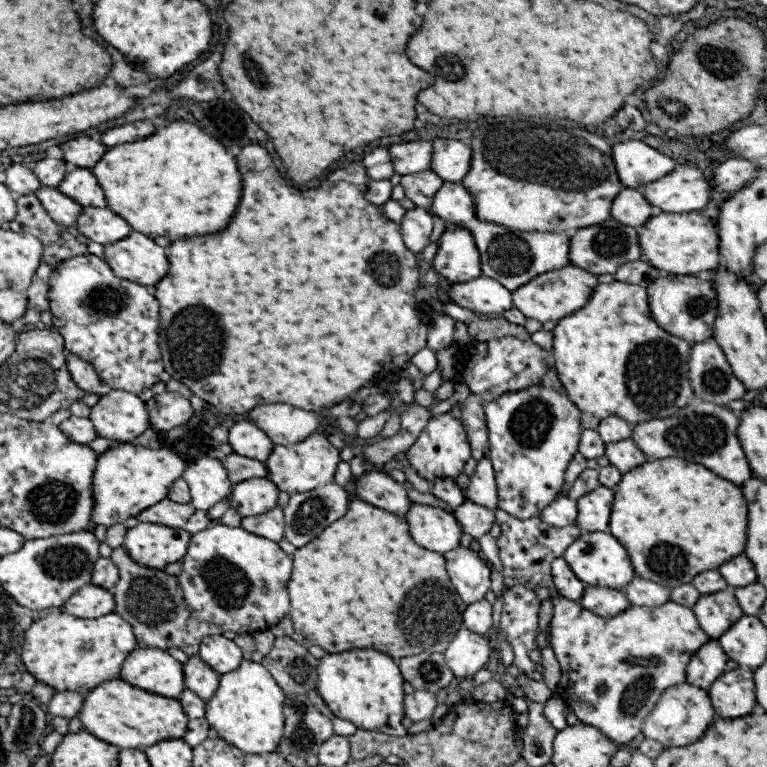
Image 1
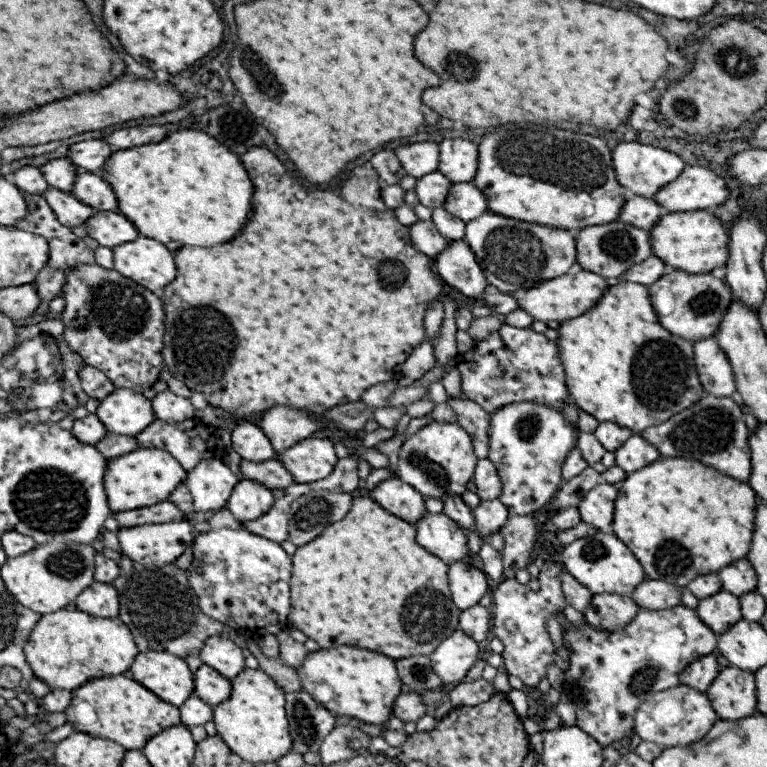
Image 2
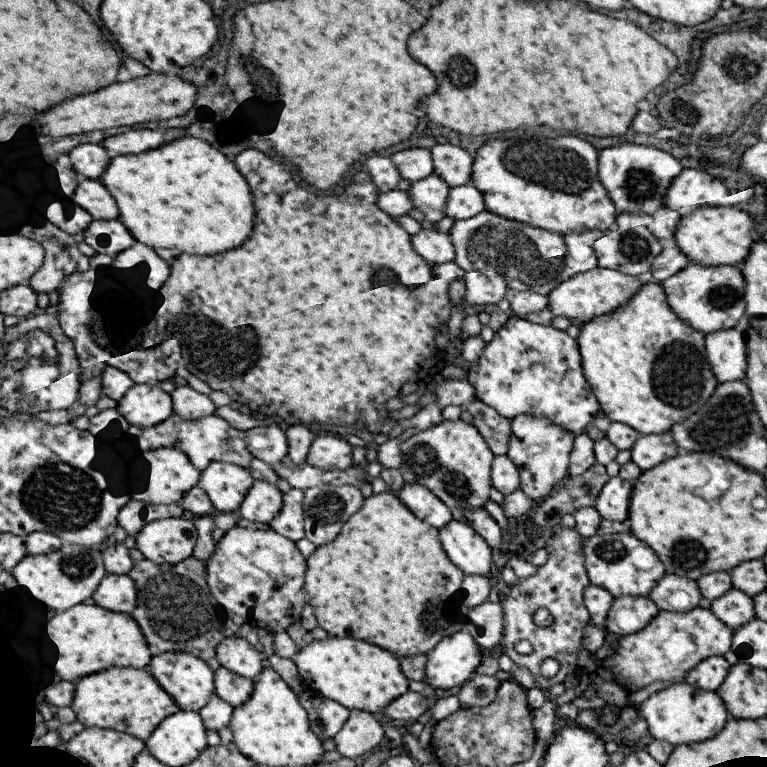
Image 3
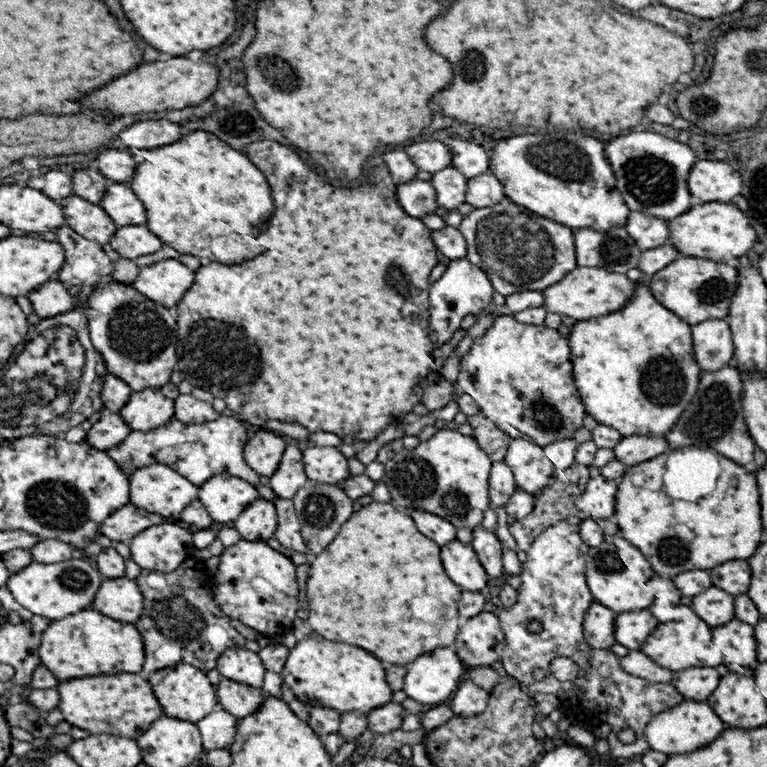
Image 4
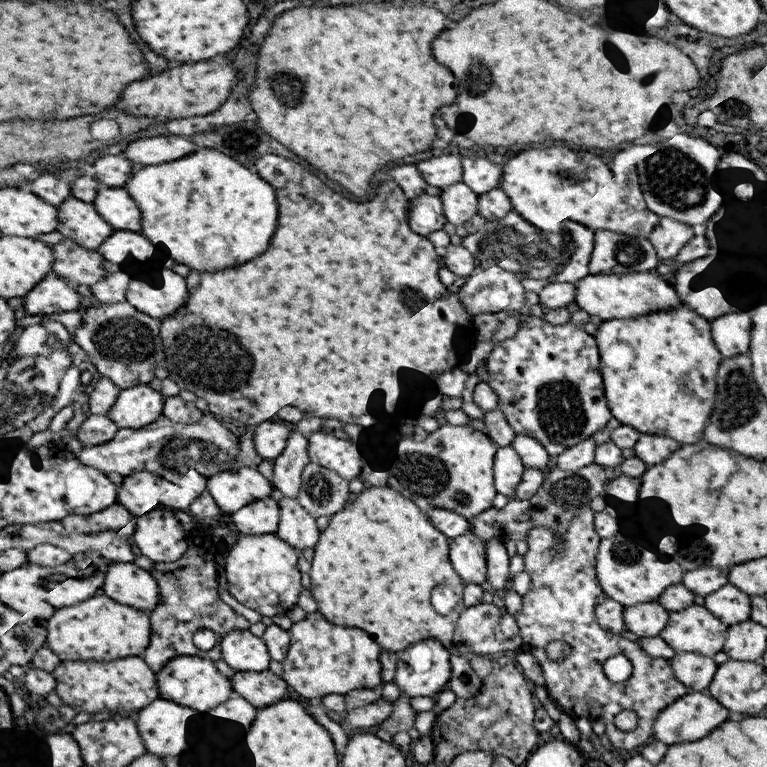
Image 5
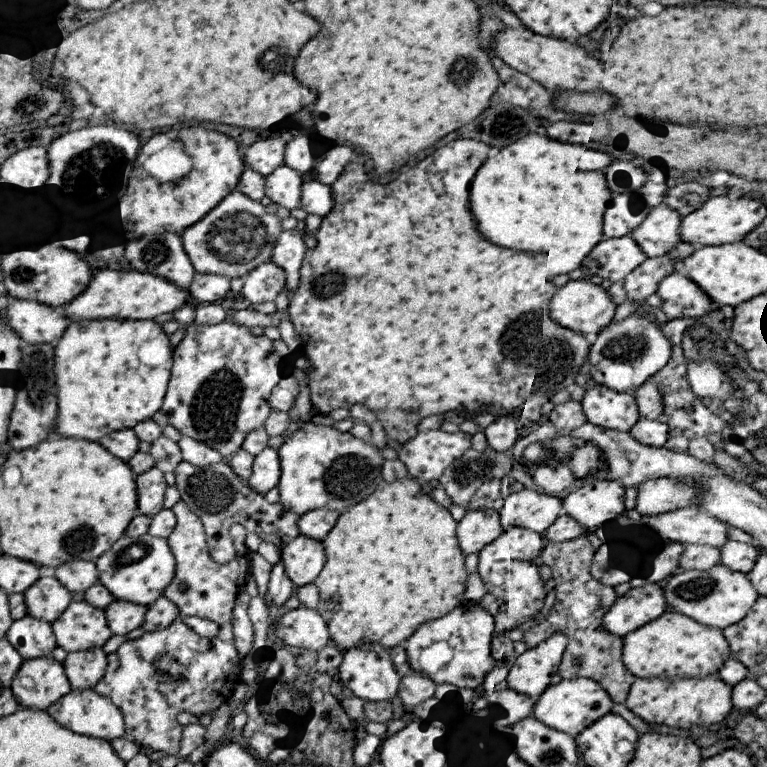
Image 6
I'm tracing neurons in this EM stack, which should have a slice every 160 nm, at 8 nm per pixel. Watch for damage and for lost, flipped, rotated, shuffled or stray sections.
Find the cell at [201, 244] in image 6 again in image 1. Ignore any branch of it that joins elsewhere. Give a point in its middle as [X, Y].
[511, 258]

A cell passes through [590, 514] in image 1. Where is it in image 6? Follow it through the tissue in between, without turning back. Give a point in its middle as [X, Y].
[151, 486]

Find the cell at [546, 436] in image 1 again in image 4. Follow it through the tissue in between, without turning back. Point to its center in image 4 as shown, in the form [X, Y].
[532, 468]

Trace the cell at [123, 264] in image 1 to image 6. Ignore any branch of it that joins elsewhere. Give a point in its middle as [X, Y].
[581, 306]

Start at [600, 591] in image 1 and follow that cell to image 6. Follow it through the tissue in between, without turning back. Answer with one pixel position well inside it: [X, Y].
[122, 617]

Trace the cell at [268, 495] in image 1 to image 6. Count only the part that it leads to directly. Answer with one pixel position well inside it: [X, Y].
[515, 544]

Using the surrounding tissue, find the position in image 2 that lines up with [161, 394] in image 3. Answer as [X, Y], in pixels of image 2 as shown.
[149, 397]

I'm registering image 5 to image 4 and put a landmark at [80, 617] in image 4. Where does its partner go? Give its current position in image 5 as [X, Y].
[84, 603]

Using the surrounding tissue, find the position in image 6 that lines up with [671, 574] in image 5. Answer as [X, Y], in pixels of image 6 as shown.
[107, 569]

